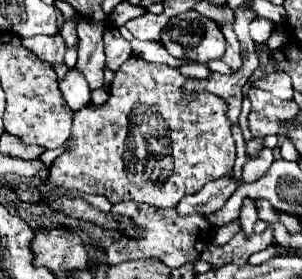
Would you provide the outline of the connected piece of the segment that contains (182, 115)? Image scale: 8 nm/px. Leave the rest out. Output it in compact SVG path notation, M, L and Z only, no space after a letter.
M129 58L117 70L109 88L109 100L101 106L85 106L73 112L69 150L51 166L45 190L69 194L101 194L111 204L125 200L145 202L159 208L175 208L185 194L195 194L207 182L229 176L235 164L235 142L227 120L227 106L213 94L197 94L191 100L181 94L185 76L167 64Z

